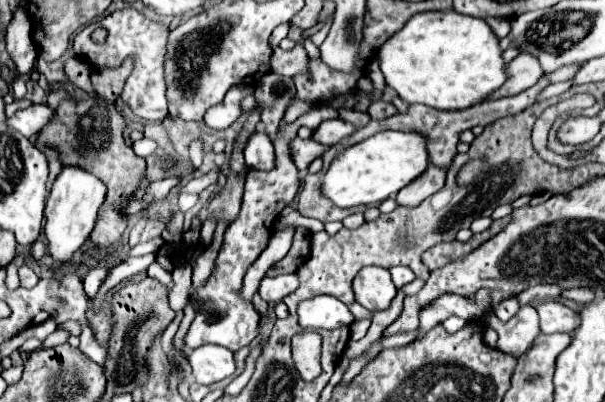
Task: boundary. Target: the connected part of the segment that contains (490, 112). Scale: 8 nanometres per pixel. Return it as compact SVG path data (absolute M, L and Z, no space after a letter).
M541 78L535 86L523 90L523 92L517 94L517 96L499 98L499 100L489 100L489 102L485 100L483 104L475 104L475 106L471 106L471 108L455 110L455 112L439 112L437 108L427 108L427 106L423 106L423 104L411 104L411 106L407 108L407 112L399 112L399 114L395 114L395 116L391 116L391 118L377 120L377 122L371 120L363 130L359 130L359 132L355 132L355 134L351 136L349 144L357 144L357 142L369 138L369 136L373 136L373 134L377 134L377 132L381 132L381 130L421 132L421 136L425 138L425 148L427 148L427 152L429 152L429 160L431 160L433 164L441 166L441 168L449 168L453 156L457 154L455 146L457 146L459 134L461 134L463 130L471 130L473 126L487 126L487 124L491 124L491 122L495 122L495 120L499 120L499 118L505 118L505 116L523 112L525 108L529 108L529 106L535 102L537 94L539 94L547 84L549 84L549 82L547 82L545 78Z

